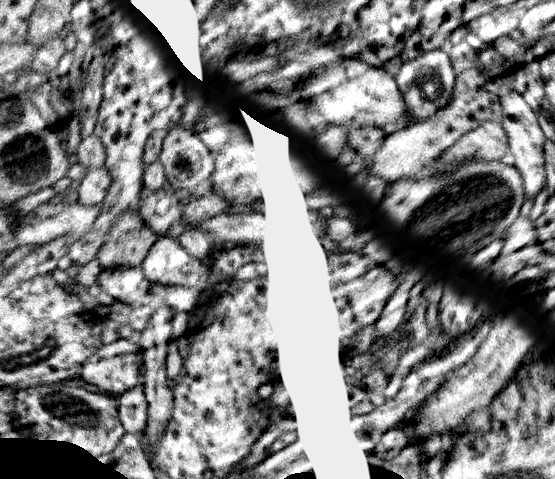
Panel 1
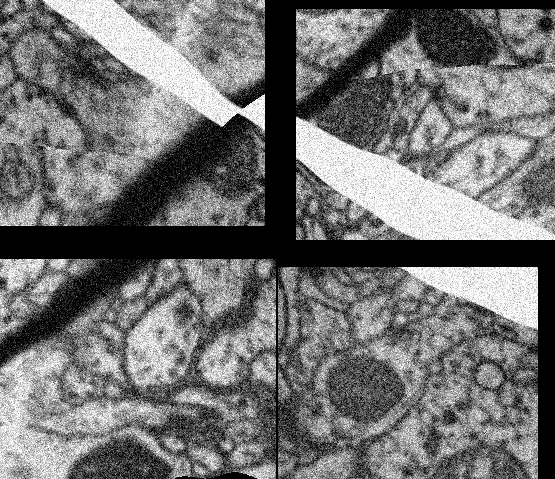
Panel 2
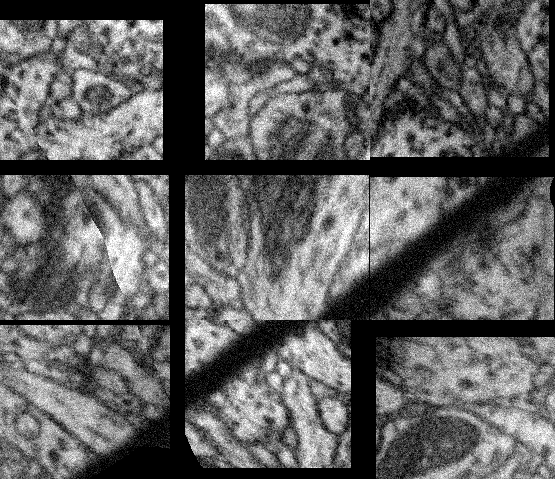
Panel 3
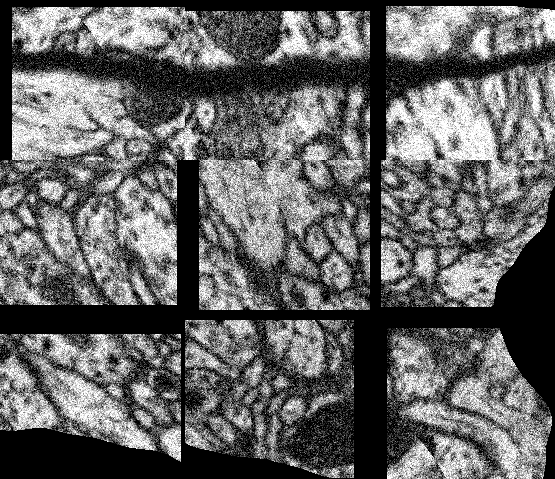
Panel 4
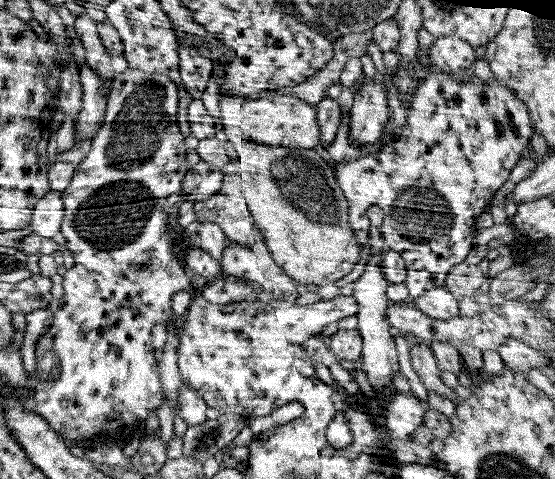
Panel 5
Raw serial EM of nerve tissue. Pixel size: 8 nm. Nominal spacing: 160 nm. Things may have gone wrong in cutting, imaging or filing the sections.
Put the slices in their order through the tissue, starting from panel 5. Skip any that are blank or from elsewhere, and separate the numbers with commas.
5, 1, 3, 4, 2

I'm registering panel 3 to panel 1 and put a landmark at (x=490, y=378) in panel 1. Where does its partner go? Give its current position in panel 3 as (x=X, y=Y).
(x=25, y=390)

